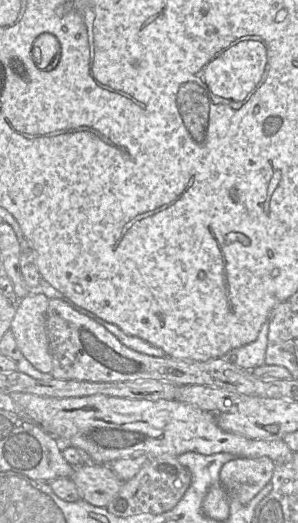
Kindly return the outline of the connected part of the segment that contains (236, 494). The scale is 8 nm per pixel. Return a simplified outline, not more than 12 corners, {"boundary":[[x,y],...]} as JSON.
{"boundary":[[237,457],[222,466],[230,500],[246,504],[271,481],[268,457]]}

